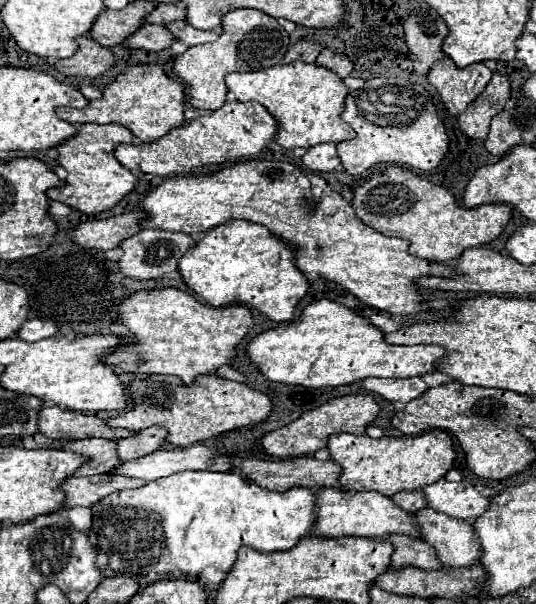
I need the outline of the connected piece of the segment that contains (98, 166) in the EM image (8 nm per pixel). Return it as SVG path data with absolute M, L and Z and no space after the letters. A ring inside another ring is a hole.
M119 124L79 126L75 136L61 142L61 146L55 146L59 154L57 164L63 166L69 174L65 184L59 188L51 188L47 196L85 214L99 214L103 210L113 208L137 184L137 176L133 176L125 166L121 166L113 156L113 148L121 142L133 142L133 134L125 130L125 126Z

